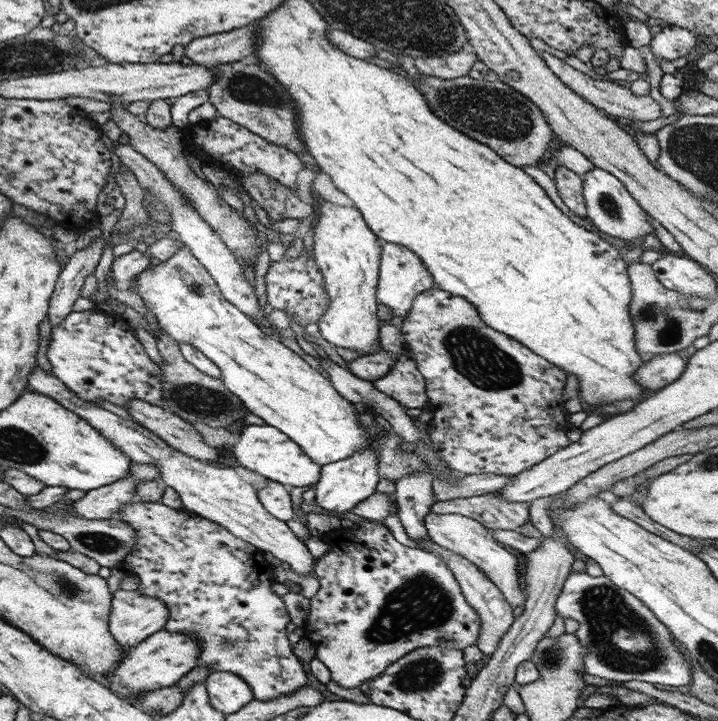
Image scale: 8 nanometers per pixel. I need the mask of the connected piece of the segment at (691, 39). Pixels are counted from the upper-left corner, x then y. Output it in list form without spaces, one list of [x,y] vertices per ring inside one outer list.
[[[664,26],[660,33],[656,33],[649,48],[652,54],[664,62],[678,60],[687,56],[697,45],[693,32],[680,28],[680,26]]]

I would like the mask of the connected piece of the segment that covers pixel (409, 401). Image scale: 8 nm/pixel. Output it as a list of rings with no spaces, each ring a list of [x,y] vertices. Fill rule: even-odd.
[[[409,354],[398,356],[388,374],[371,384],[394,398],[406,410],[428,405],[425,379]]]

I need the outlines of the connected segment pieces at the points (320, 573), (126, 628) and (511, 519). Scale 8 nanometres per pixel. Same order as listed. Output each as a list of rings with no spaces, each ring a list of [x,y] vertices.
[[[366,519],[362,522],[355,522],[355,525],[356,527],[352,530],[340,529],[334,535],[320,536],[324,542],[329,544],[330,548],[325,554],[315,559],[315,572],[320,582],[320,588],[310,598],[310,615],[304,625],[306,636],[311,638],[315,644],[315,657],[330,670],[331,680],[334,680],[338,686],[350,690],[350,688],[358,688],[370,678],[374,679],[380,676],[386,667],[418,647],[437,646],[463,651],[467,646],[478,646],[478,637],[480,636],[478,612],[466,602],[459,582],[440,556],[436,556],[428,550],[411,548],[401,544],[394,538],[390,529],[384,526],[384,523],[376,520]]]
[[[118,589],[112,593],[112,608],[108,628],[122,648],[132,648],[148,636],[164,628],[168,608],[154,596],[144,596],[138,590]]]
[[[498,494],[456,498],[446,502],[435,502],[430,509],[436,514],[460,514],[473,518],[486,529],[514,530],[529,520],[529,503],[508,502]]]

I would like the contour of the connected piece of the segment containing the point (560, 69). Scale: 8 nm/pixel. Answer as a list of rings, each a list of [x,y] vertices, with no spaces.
[[[541,52],[541,57],[548,65],[548,68],[564,83],[571,88],[576,94],[582,96],[584,100],[590,102],[604,114],[617,119],[620,122],[630,122],[631,120],[656,120],[662,116],[661,107],[650,95],[635,95],[628,87],[624,87],[616,81],[598,81],[592,79],[586,73],[574,69],[570,64],[556,56]]]

